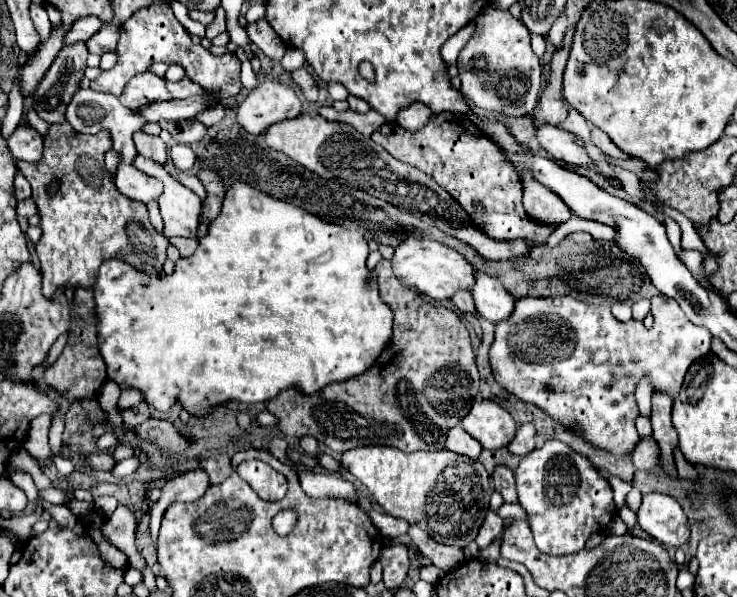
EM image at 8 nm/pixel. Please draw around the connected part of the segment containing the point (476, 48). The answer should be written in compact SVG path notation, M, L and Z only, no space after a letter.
M484 10L478 16L474 36L466 42L458 56L460 96L474 110L526 116L534 110L540 94L540 60L530 48L528 28L508 10Z

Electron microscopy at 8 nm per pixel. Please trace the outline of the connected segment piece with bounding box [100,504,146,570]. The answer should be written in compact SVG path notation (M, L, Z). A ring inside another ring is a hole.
M119 504L112 518L108 518L100 530L110 544L114 544L116 548L128 554L130 564L139 570L146 566L144 558L138 553L136 544L134 544L136 520L134 520L134 514L126 506Z

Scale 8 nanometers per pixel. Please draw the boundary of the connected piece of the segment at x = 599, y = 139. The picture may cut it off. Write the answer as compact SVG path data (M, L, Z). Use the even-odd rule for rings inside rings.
M592 128L592 140L594 140L594 144L596 144L604 154L610 154L612 158L618 158L618 160L624 160L624 158L626 158L624 152L618 150L618 148L614 146L614 142L612 142L608 136L604 136L604 132L600 132L598 128Z

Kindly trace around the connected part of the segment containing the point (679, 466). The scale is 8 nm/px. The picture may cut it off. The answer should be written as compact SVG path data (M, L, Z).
M678 446L674 449L674 462L676 462L676 470L678 470L678 476L680 476L680 478L690 480L690 482L694 482L694 480L698 478L694 466L692 466L684 456L682 456L682 452L680 452Z

